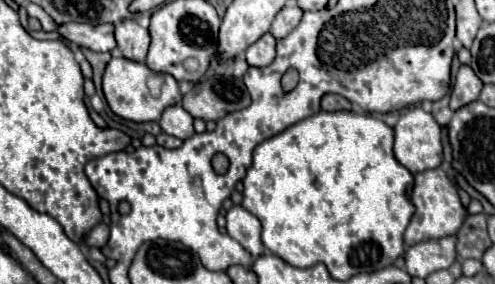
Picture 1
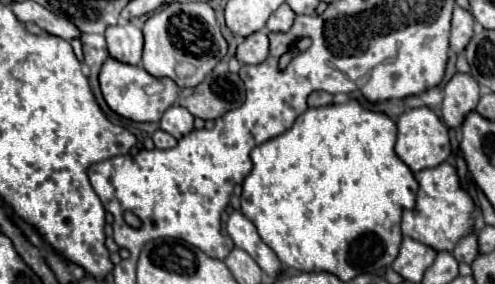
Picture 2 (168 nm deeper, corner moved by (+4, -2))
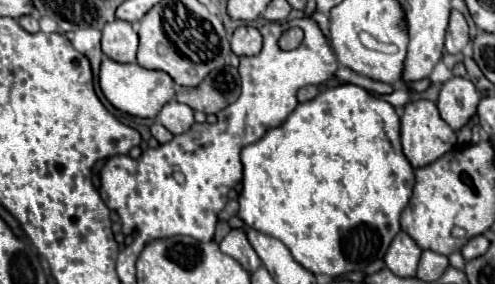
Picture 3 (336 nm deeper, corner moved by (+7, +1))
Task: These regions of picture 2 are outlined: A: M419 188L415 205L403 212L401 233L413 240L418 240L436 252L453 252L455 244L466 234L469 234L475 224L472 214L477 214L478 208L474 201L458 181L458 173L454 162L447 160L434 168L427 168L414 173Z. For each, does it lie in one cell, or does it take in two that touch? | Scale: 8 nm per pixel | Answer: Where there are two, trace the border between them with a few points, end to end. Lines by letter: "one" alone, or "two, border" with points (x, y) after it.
A: one

